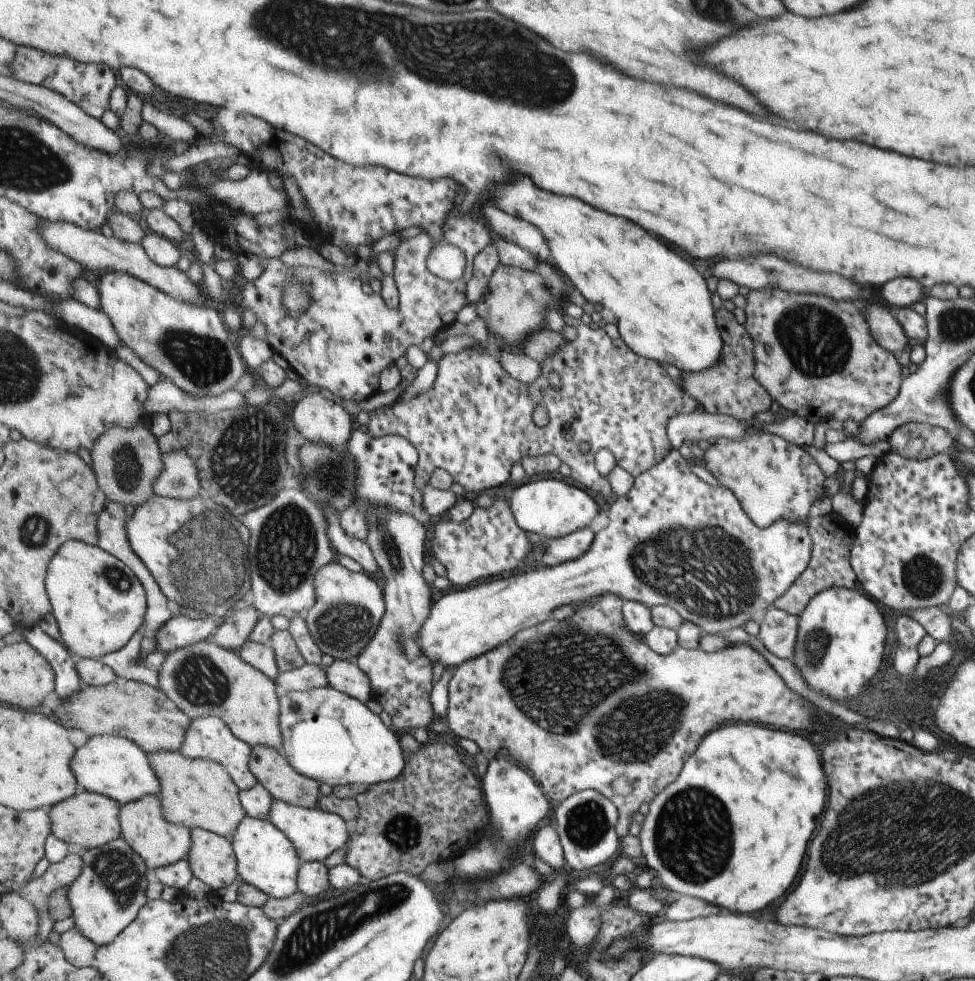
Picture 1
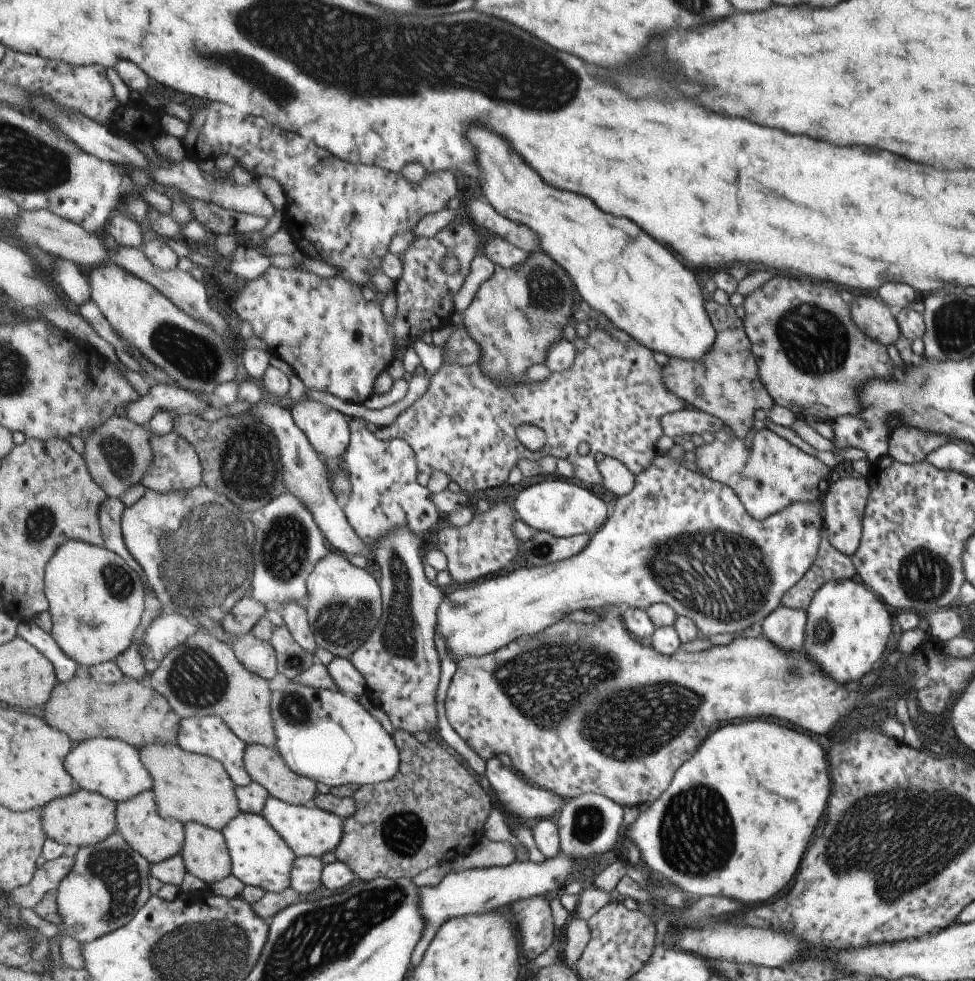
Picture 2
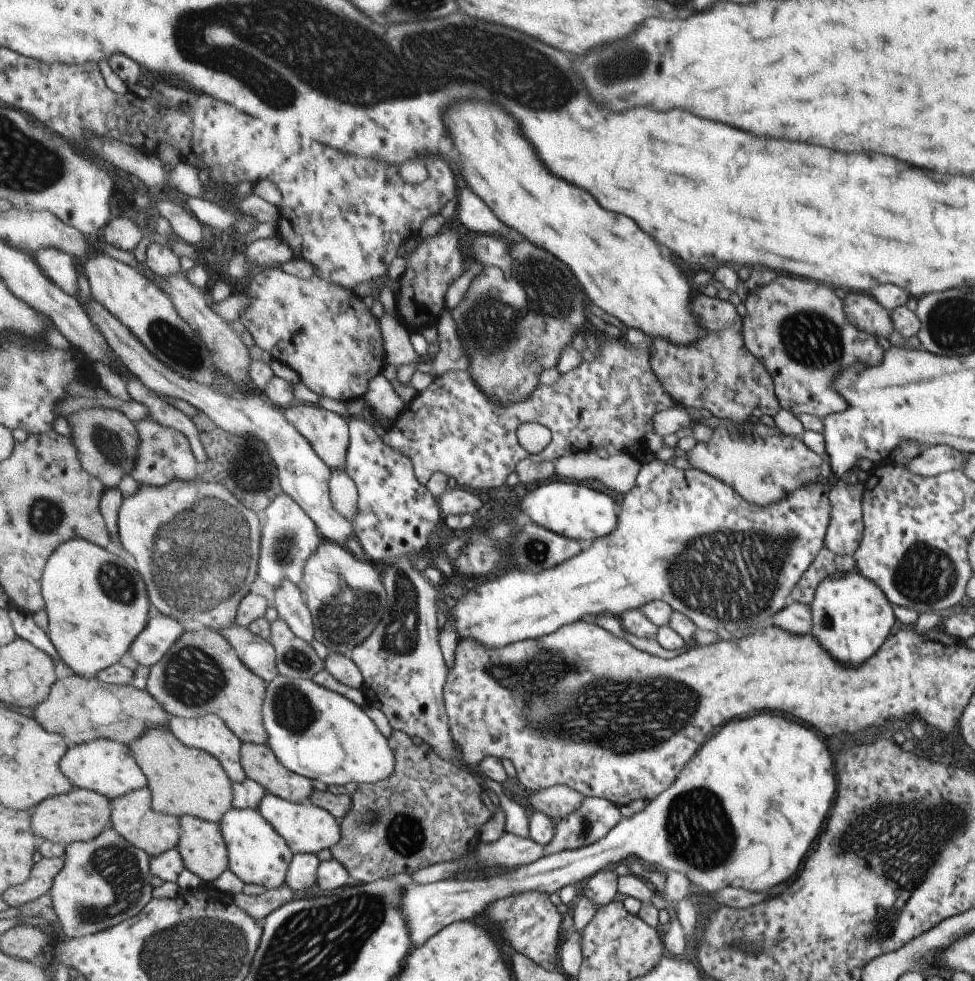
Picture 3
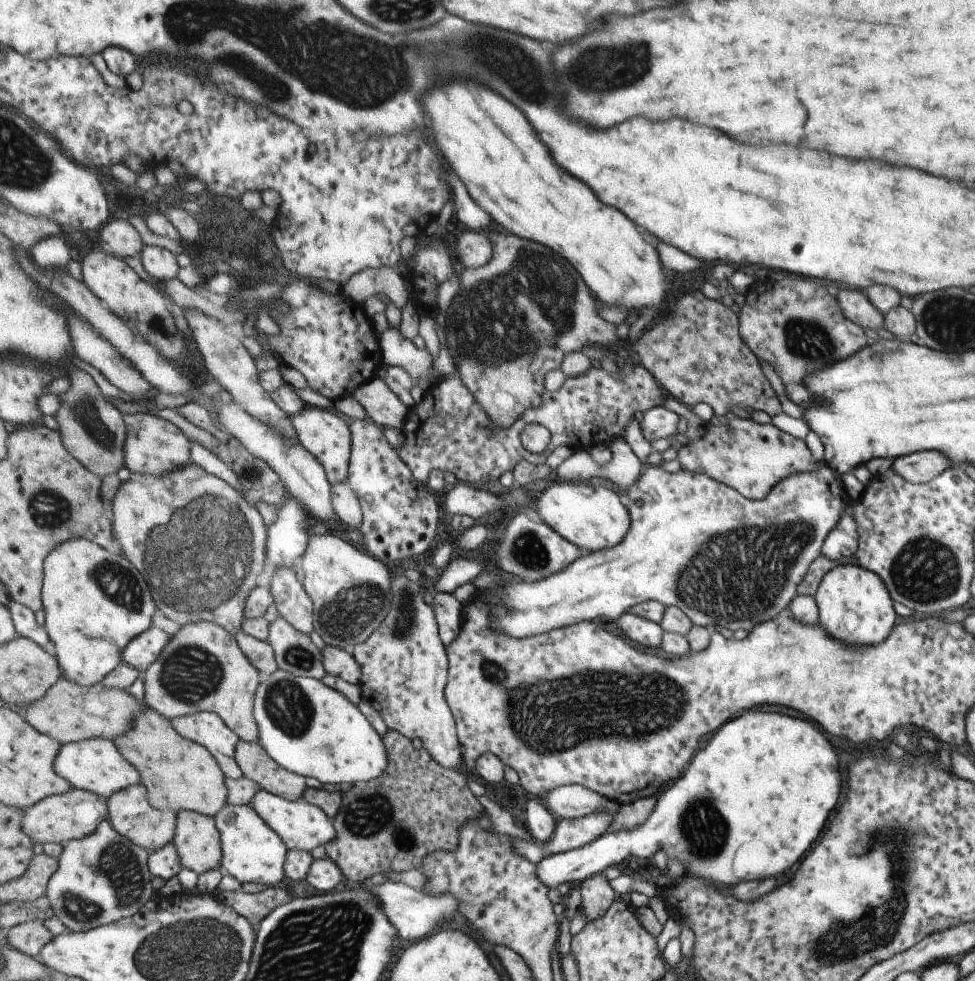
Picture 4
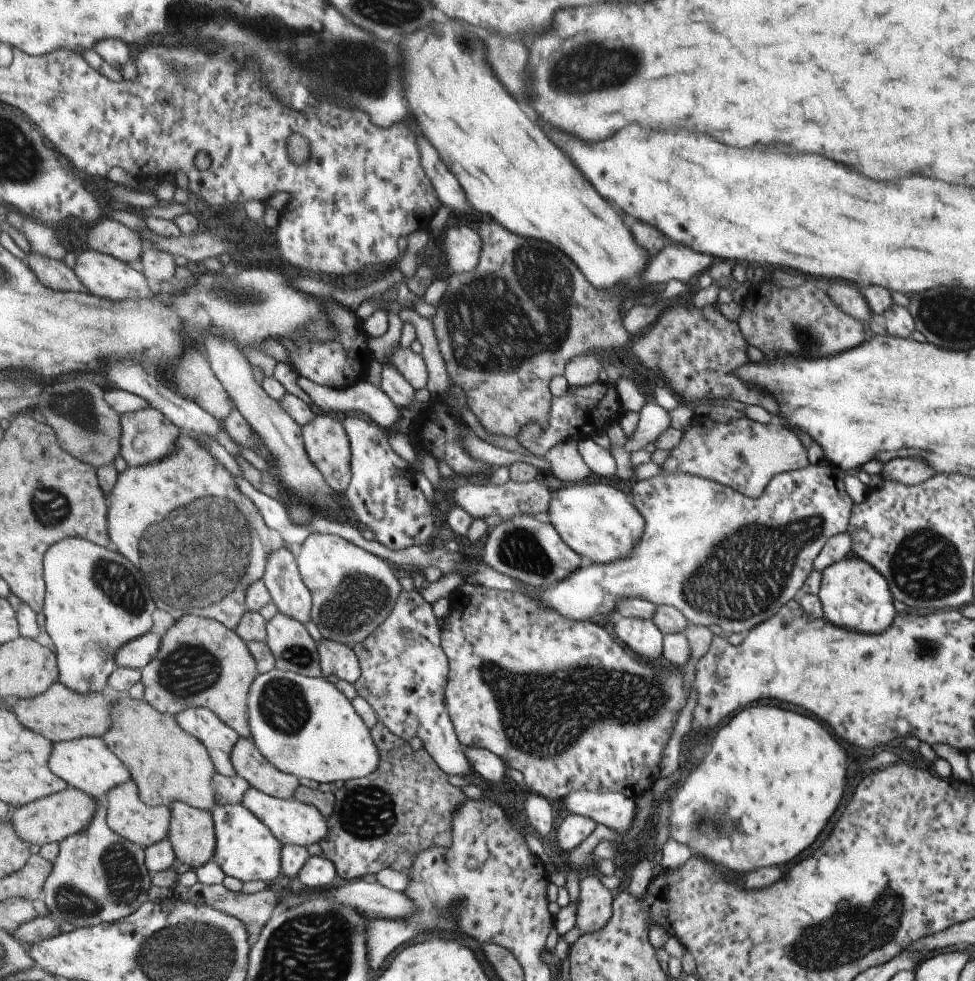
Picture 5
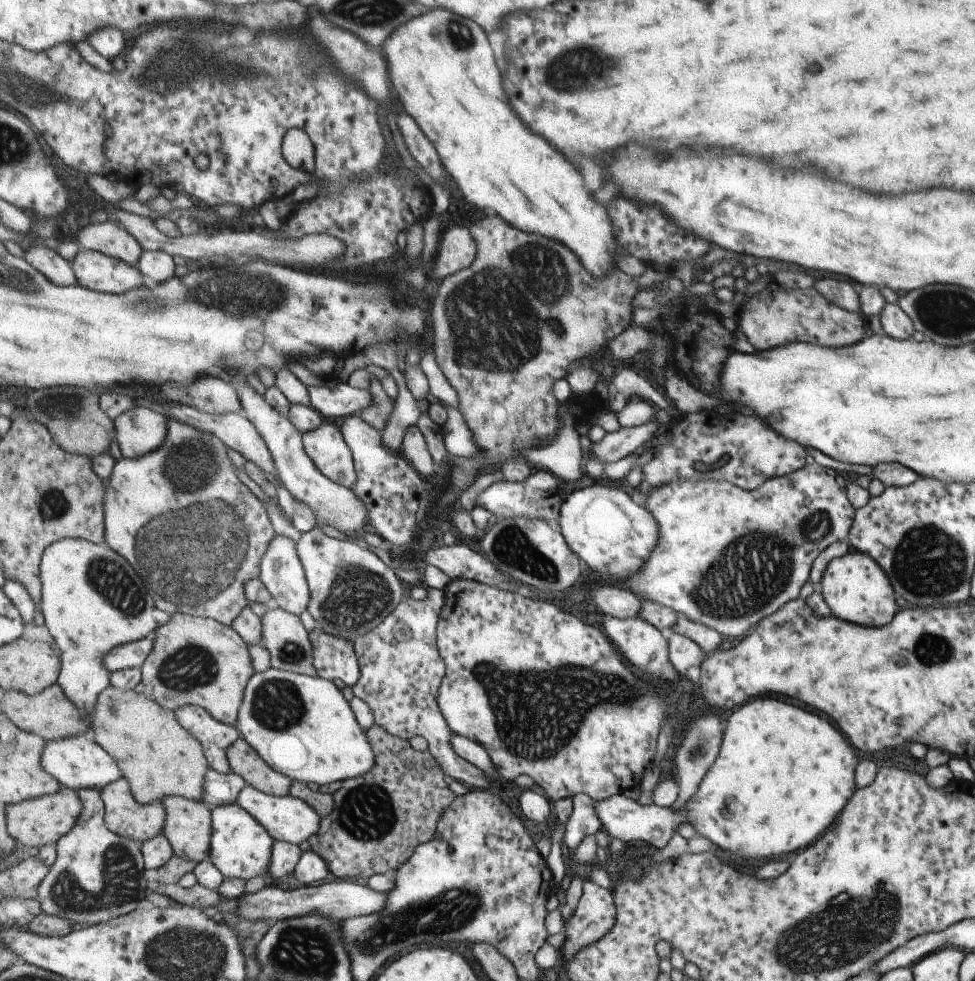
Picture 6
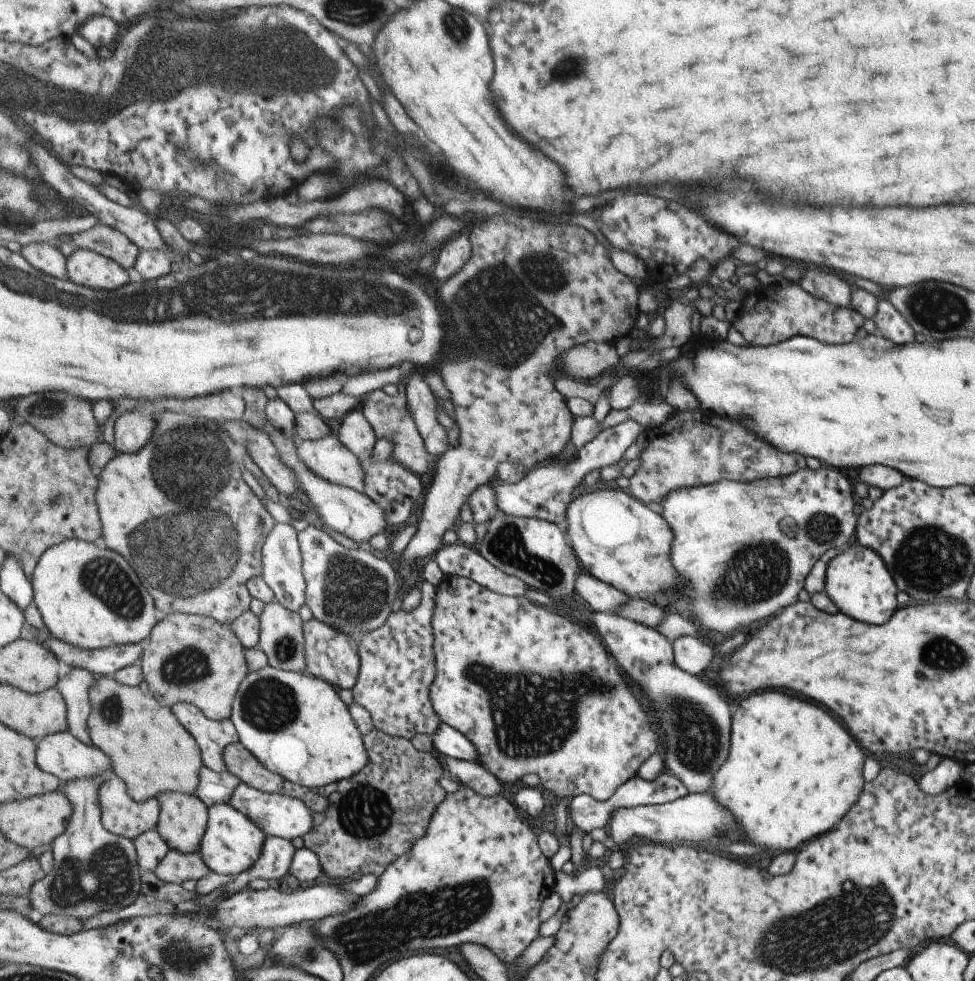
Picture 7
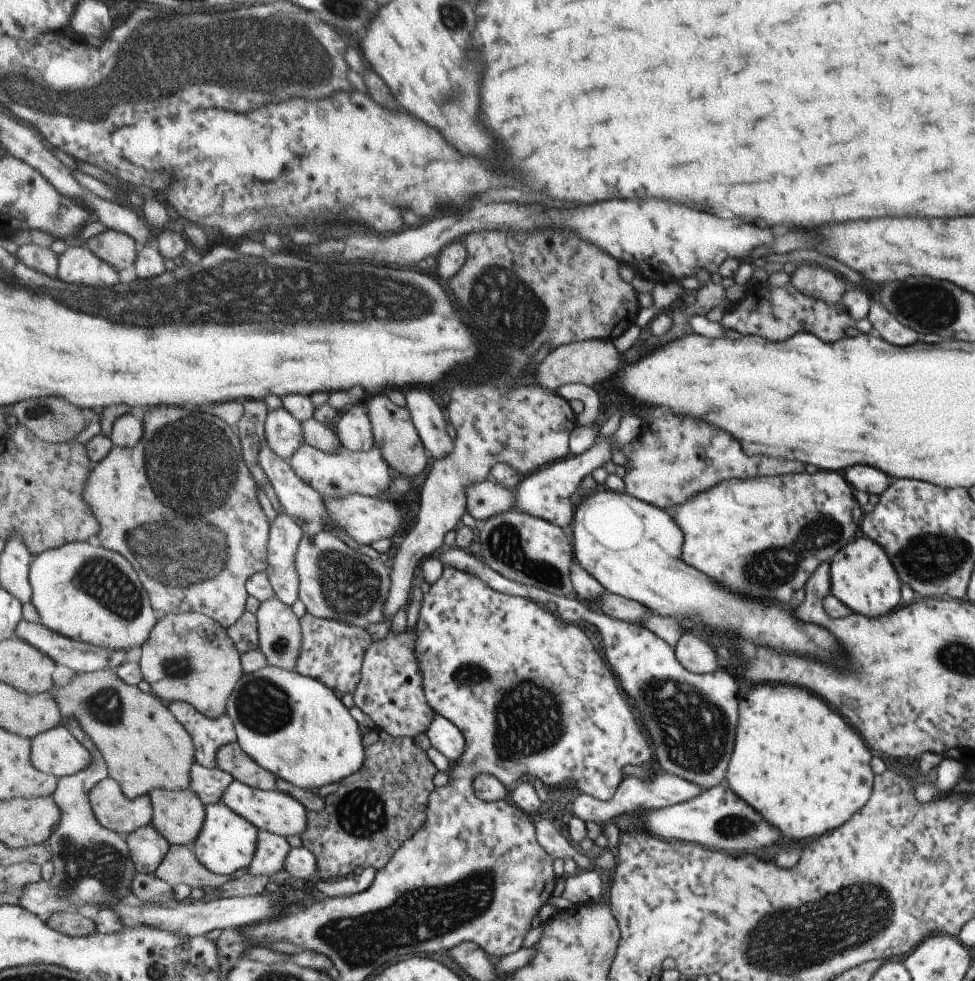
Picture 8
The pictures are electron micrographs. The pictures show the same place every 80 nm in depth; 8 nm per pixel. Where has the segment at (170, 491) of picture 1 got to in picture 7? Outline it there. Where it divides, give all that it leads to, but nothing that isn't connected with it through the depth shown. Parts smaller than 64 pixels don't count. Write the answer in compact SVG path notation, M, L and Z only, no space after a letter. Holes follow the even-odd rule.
M138 411L125 412L114 424L115 447L118 453L141 452L157 432L155 415Z

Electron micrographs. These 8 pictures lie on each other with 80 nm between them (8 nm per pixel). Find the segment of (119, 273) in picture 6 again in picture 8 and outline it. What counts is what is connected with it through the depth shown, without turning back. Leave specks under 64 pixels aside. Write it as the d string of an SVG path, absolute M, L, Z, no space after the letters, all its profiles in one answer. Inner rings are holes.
M85 246L68 247L58 256L57 277L72 285L117 286L118 272Z

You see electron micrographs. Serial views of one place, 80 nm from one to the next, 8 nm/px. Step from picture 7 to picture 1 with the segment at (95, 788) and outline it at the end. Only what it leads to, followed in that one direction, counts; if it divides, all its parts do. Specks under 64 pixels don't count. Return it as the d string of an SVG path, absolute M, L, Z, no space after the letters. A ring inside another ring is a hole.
M123 836L103 846L82 853L84 867L78 879L71 883L68 901L76 929L96 945L112 943L140 914L147 901L148 864Z

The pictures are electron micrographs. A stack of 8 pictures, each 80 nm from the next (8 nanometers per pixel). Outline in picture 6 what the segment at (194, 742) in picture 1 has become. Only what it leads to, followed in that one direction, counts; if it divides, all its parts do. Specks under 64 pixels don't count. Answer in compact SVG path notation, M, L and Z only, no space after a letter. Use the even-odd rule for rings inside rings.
M195 705L179 708L176 716L180 724L204 746L212 769L221 774L231 774L228 752L240 740L240 730L235 725L224 724L205 708Z

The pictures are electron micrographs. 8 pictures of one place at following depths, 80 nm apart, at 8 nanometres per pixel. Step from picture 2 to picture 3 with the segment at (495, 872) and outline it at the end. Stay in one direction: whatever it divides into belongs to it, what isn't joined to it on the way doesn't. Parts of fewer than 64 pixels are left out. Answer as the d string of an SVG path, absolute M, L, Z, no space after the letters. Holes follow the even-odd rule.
M753 714L753 716L741 718L741 720L731 720L731 722L727 722L725 726L721 726L721 728L693 754L691 762L685 764L681 772L679 772L677 780L673 781L673 784L670 784L661 794L658 794L653 800L650 800L641 812L636 812L628 819L621 819L599 840L578 849L569 849L556 852L555 854L545 855L534 863L520 865L517 868L513 868L511 873L504 875L487 877L486 874L482 874L478 879L467 879L466 881L449 881L445 879L441 882L428 885L418 885L417 883L403 885L403 898L400 907L401 914L403 914L405 922L407 922L407 928L409 928L411 944L415 944L417 947L423 946L430 938L433 938L433 936L450 924L465 920L476 920L479 918L482 910L496 900L516 897L516 894L529 891L550 894L553 894L553 892L559 893L559 890L565 888L567 884L574 885L575 882L579 882L579 880L583 880L583 878L589 878L596 872L607 868L607 864L609 863L613 868L621 862L623 858L627 858L627 856L631 856L631 854L636 856L639 862L645 861L649 862L649 864L655 864L659 870L666 871L671 869L675 870L675 872L681 872L683 876L689 878L691 884L703 888L705 892L717 892L717 890L721 890L721 888L725 888L725 886L739 886L739 888L749 888L749 890L769 888L771 884L775 884L775 882L779 882L779 880L787 880L787 878L795 872L799 860L801 860L803 854L809 850L809 844L811 844L811 842L815 840L815 836L819 834L819 826L821 826L823 820L827 818L827 810L829 810L829 806L831 806L831 802L833 802L833 796L835 796L835 776L836 774L833 774L833 764L831 764L831 758L829 758L829 752L827 752L823 740L821 740L821 738L815 738L815 732L813 732L811 728L801 726L799 722L787 720L787 718L779 716L779 714Z

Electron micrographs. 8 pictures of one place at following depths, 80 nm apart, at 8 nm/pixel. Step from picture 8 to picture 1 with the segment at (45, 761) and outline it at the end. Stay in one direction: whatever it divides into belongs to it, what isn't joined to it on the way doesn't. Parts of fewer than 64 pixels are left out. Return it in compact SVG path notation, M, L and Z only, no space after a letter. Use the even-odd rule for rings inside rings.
M92 736L85 744L76 748L71 767L78 783L85 789L111 797L121 805L139 800L145 795L160 794L160 779L152 767L148 752L136 742L120 736Z

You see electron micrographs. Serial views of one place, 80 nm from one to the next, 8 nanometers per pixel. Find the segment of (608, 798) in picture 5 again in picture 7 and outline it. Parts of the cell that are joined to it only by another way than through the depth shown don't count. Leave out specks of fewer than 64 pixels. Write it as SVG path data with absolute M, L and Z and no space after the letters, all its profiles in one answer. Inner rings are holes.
M711 790L701 793L688 794L666 804L652 806L629 806L613 810L607 820L609 829L606 835L613 839L618 847L623 846L633 837L651 842L709 842L711 846L729 846L733 842L743 840L741 826L735 822L731 812L715 802Z

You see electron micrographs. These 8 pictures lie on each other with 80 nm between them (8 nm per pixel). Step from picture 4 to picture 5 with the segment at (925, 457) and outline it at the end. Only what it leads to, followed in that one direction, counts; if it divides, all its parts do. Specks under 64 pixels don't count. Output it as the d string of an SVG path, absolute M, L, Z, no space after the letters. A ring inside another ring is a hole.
M895 458L895 460L884 463L883 470L880 472L882 479L905 485L921 484L934 474L931 468L923 466L923 460L919 458L905 458L905 460Z

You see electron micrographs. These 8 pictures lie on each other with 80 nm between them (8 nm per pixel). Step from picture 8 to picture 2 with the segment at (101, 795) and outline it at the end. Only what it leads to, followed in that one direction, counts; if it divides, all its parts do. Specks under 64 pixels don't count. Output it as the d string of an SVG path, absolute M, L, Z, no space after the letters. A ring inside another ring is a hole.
M145 791L132 799L121 801L117 810L117 832L129 841L137 852L140 852L152 865L171 859L181 854L184 848L185 825L180 820L164 818L160 815L156 792Z

